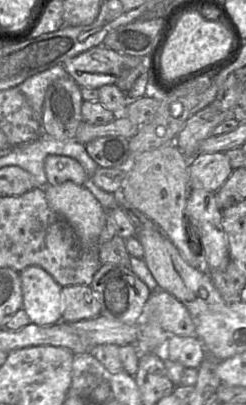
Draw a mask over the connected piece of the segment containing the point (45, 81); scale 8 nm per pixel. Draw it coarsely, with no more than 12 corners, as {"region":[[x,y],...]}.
{"region":[[62,64],[17,86],[41,123],[46,91],[67,74]]}

